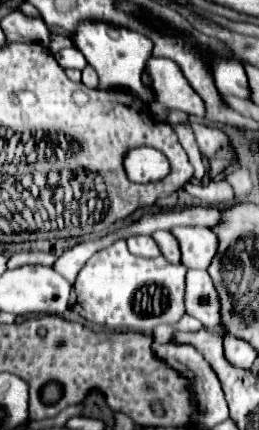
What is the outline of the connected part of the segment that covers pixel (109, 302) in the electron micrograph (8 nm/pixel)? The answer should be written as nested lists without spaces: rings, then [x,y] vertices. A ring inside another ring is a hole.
[[[154,232],[152,238],[160,246],[162,256],[166,258],[138,258],[128,252],[126,240],[114,242],[114,246],[100,250],[94,254],[84,268],[80,270],[74,286],[72,286],[72,300],[70,306],[88,322],[96,322],[108,330],[140,330],[150,334],[158,324],[176,324],[184,316],[184,274],[186,266],[180,264],[180,246],[172,232]]]

